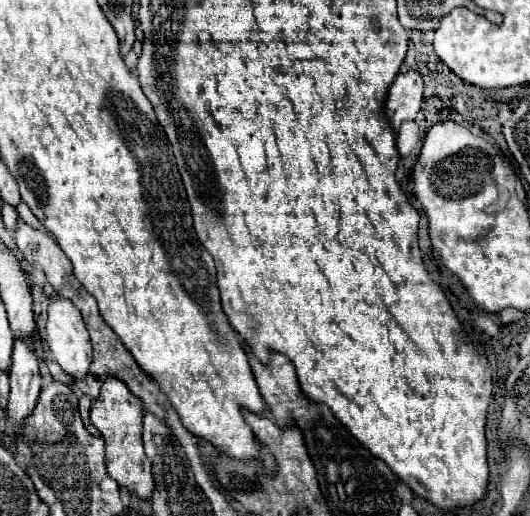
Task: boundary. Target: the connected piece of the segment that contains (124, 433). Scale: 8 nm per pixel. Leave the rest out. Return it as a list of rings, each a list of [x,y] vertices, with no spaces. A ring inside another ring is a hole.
[[[110,379],[102,385],[100,397],[94,401],[90,409],[90,421],[100,431],[106,443],[106,471],[108,477],[114,479],[120,487],[126,487],[130,493],[138,495],[140,499],[150,499],[154,491],[154,479],[150,471],[150,461],[146,459],[142,447],[142,417],[144,411],[140,409],[140,401],[124,389],[122,381]]]

